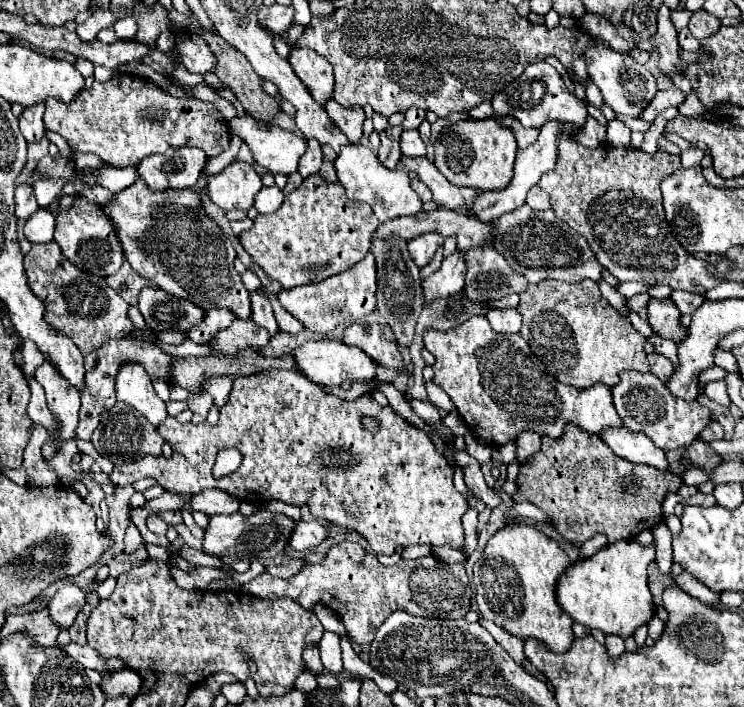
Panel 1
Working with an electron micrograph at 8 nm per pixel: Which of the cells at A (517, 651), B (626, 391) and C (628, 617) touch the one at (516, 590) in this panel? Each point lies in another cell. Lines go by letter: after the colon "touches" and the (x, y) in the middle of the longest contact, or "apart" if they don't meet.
A: touches (503, 628)
B: apart
C: touches (557, 599)

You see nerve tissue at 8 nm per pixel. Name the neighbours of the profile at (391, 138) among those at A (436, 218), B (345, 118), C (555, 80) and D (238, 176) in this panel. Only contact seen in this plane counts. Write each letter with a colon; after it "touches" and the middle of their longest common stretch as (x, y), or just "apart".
A: apart
B: apart
C: apart
D: apart

